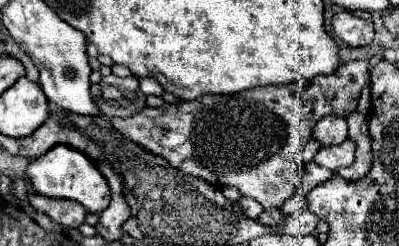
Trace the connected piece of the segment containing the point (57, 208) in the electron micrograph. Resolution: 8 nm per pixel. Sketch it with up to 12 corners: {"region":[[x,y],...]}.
{"region":[[29,191],[29,203],[63,227],[79,227],[85,207],[77,201]]}

